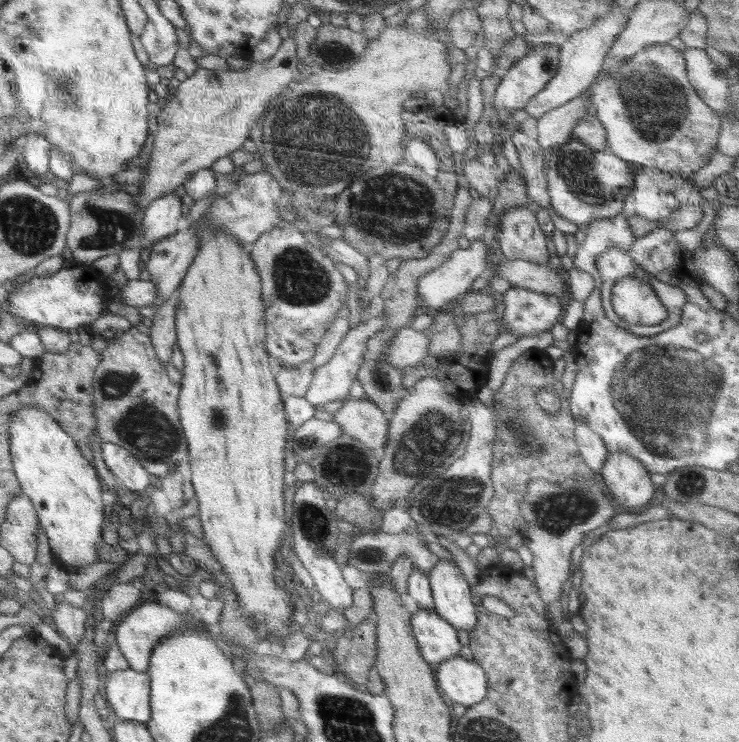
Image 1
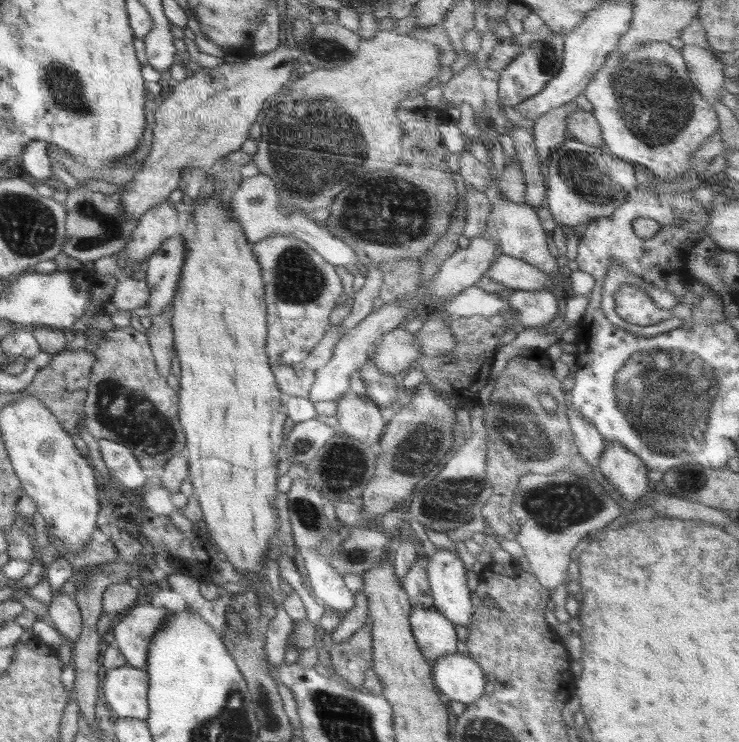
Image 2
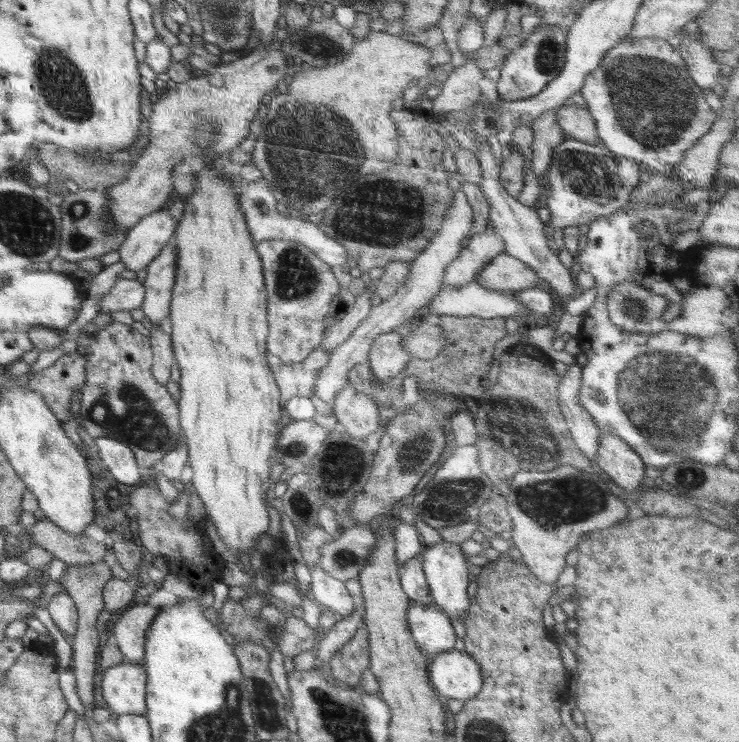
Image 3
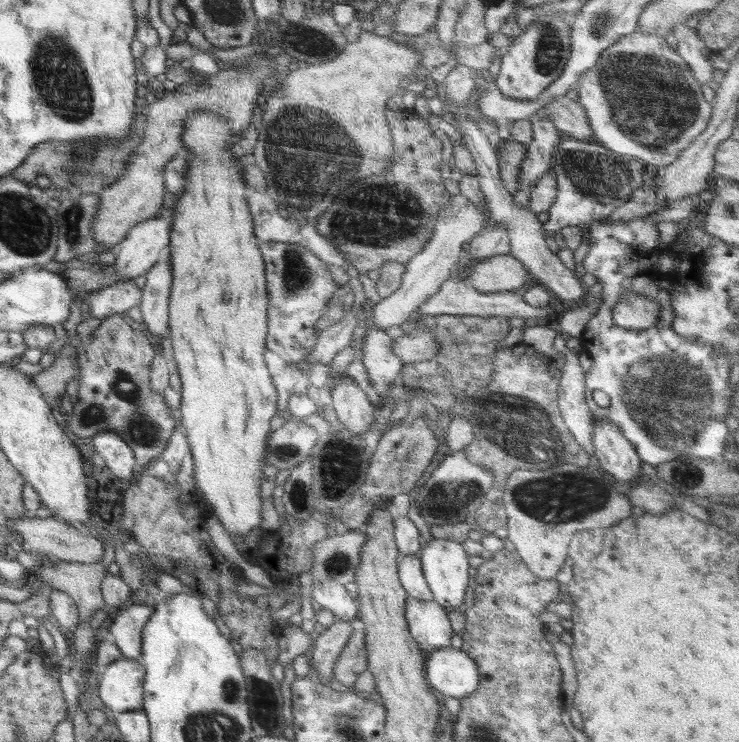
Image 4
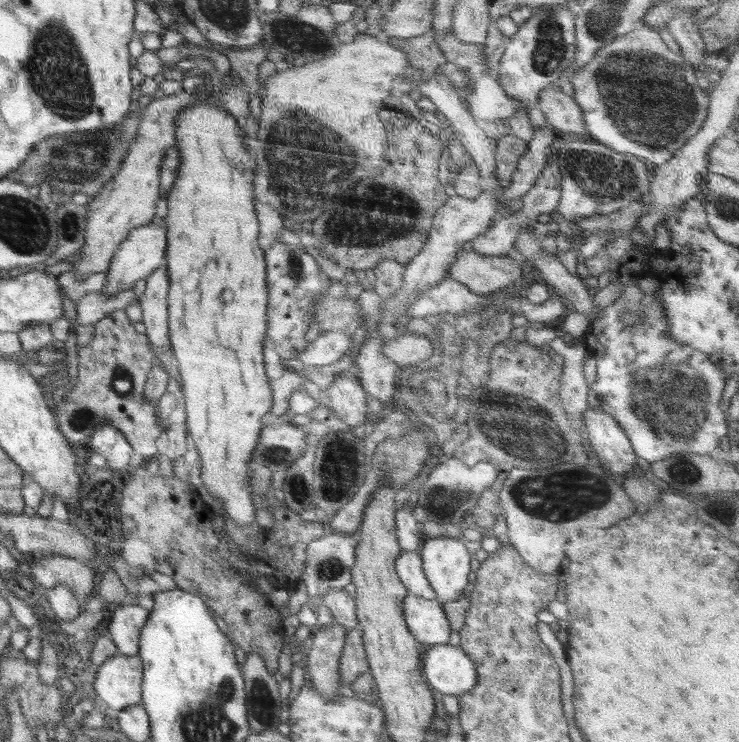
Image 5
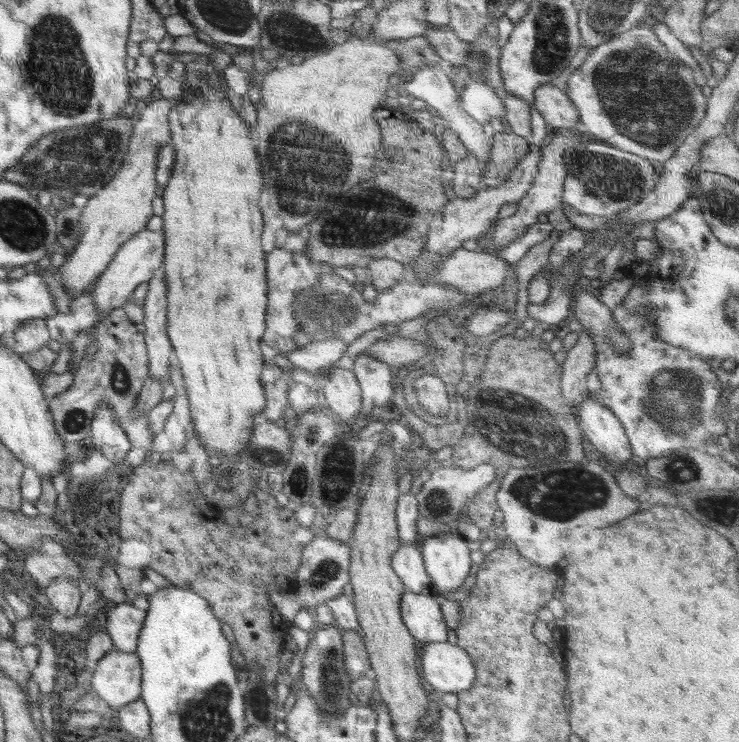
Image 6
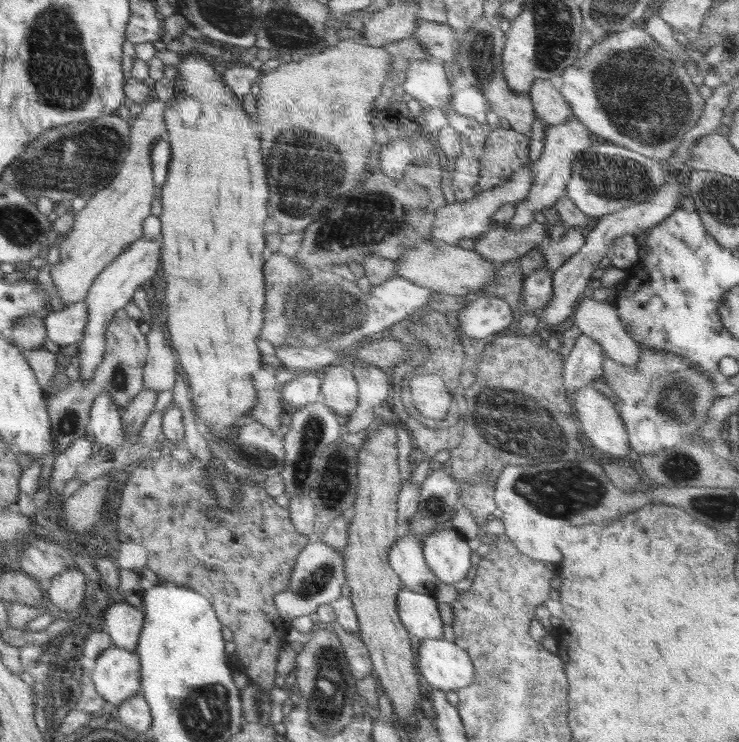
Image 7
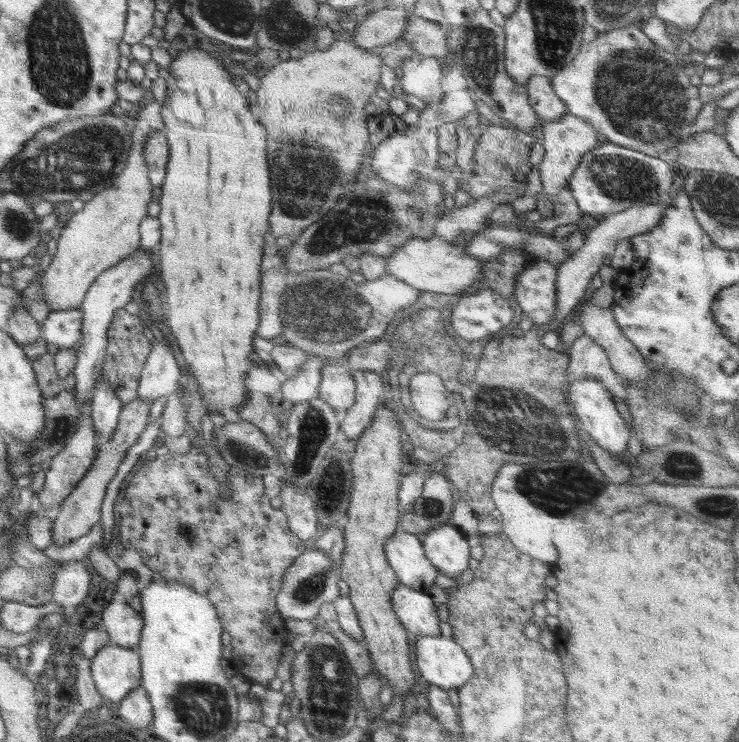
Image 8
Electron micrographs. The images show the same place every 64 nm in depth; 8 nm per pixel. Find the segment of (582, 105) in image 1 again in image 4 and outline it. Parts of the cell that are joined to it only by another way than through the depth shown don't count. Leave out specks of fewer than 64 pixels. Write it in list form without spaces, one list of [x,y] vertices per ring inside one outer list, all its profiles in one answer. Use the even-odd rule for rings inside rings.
[[[547,117],[531,119],[533,139],[527,146],[527,154],[520,164],[520,178],[518,191],[534,185],[541,176],[552,167],[552,154],[564,135]]]

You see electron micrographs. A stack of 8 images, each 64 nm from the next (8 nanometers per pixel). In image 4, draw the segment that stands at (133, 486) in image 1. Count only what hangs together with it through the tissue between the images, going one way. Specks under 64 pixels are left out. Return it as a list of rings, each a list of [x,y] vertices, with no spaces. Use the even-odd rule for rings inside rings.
[[[100,432],[92,437],[92,442],[95,452],[103,459],[104,466],[124,480],[132,482],[135,479],[138,472],[134,467],[134,451],[116,432]]]

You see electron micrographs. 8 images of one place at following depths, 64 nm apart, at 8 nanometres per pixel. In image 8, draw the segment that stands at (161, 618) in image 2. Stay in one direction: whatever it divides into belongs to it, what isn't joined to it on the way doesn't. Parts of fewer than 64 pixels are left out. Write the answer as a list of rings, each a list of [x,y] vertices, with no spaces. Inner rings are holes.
[[[120,598],[108,604],[102,613],[102,628],[108,633],[110,643],[122,648],[136,648],[140,642],[144,619]]]

